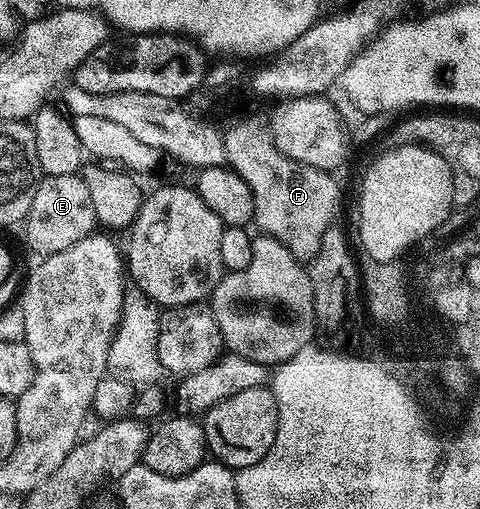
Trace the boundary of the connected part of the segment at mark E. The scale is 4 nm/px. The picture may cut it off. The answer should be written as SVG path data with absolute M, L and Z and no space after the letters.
M80 174L70 176L43 175L36 184L34 200L30 204L30 212L23 227L28 242L41 255L57 254L78 240L89 238L97 229L98 223L94 216L94 203L90 200L90 188L86 188Z

